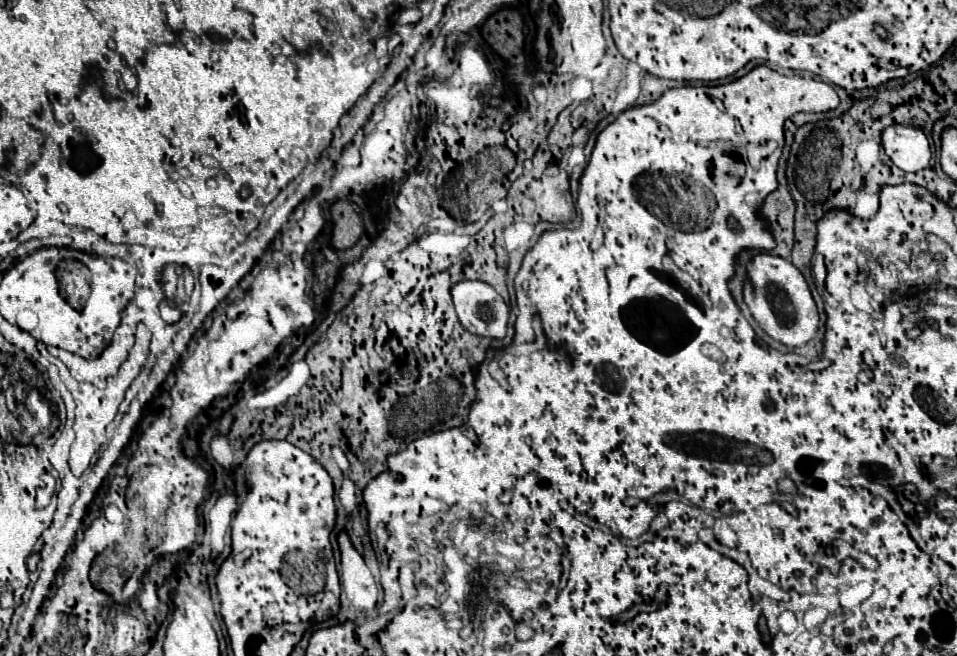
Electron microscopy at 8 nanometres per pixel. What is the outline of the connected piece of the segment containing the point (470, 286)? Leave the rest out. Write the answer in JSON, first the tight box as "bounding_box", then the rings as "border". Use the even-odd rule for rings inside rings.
{"bounding_box":[450,280,508,338],"border":[[[462,280],[450,288],[452,302],[462,326],[478,336],[504,338],[508,306],[486,282]]]}

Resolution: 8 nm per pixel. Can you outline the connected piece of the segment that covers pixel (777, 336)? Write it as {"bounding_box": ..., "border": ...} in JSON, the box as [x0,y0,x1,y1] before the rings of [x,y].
{"bounding_box":[744,252,818,346],"border":[[[760,252],[752,258],[752,270],[746,272],[748,282],[744,284],[744,302],[748,304],[754,320],[774,340],[786,346],[806,344],[818,328],[818,310],[808,290],[802,272],[786,258]]]}

